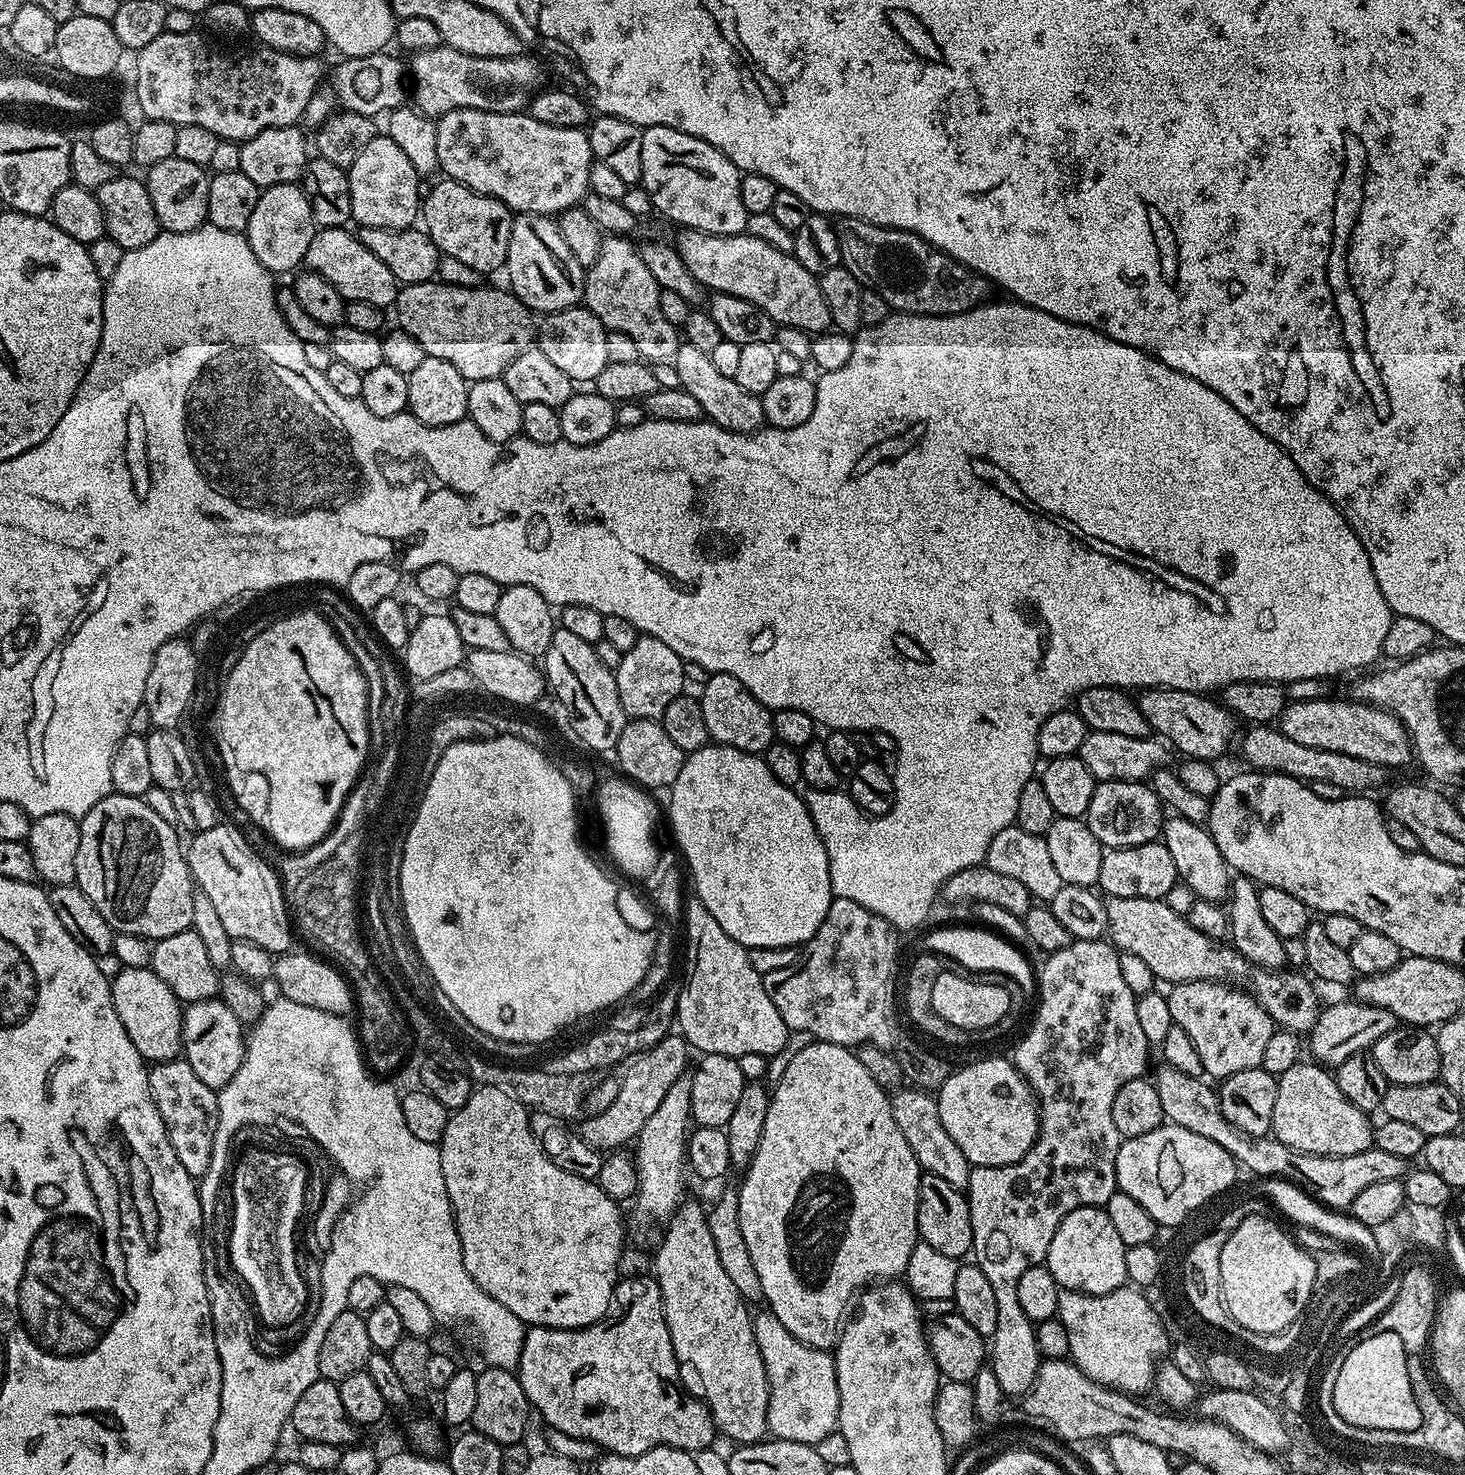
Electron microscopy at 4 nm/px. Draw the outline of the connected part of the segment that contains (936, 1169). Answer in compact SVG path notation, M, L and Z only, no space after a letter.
M915 1086L901 1087L895 1095L891 1097L894 1122L898 1122L902 1138L910 1142L910 1150L914 1150L914 1158L920 1163L921 1169L930 1174L938 1174L938 1178L950 1182L950 1186L967 1189L973 1165L968 1163L966 1154L958 1150L954 1138L946 1134L946 1126L942 1126L942 1118L938 1114L935 1095Z

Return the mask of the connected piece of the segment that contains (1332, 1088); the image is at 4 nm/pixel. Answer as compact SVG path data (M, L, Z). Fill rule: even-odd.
M1319 1063L1290 1066L1276 1081L1271 1135L1278 1142L1315 1156L1358 1154L1373 1147L1374 1124L1369 1113L1354 1106L1336 1085L1336 1077Z

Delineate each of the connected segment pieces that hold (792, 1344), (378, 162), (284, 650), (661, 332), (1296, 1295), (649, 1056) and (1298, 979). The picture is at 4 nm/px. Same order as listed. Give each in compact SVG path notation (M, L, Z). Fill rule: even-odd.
M771 1310L752 1317L754 1338L762 1354L768 1379L768 1430L777 1440L802 1442L815 1446L826 1434L837 1431L840 1423L840 1399L836 1362L831 1351L804 1344Z
M378 134L346 169L349 178L351 219L361 228L411 228L422 212L422 176L398 143L387 134Z
M297 610L291 615L273 622L245 646L237 664L224 678L220 689L222 690L220 694L218 692L218 708L220 704L219 751L228 752L228 748L232 748L232 752L236 752L236 760L240 760L240 764L244 764L244 768L264 768L264 772L268 772L268 780L272 780L272 812L268 812L268 824L272 824L272 829L267 835L273 841L276 839L284 848L294 848L290 850L303 850L319 843L333 828L348 793L361 779L360 767L363 766L364 759L368 756L368 750L370 751L368 687L364 681L362 670L354 662L350 650L346 650L346 646L340 641L336 631L332 629L331 623L319 611Z
M604 236L594 266L586 269L582 304L598 317L605 328L630 334L638 345L641 357L649 365L671 364L680 349L682 336L677 325L666 322L662 310L658 310L661 288L658 282L654 282L654 274L646 270L639 247L630 241L628 236Z
M1252 1215L1246 1217L1244 1221L1237 1228L1228 1234L1226 1238L1226 1246L1222 1246L1222 1258L1220 1259L1220 1295L1224 1298L1224 1304L1228 1308L1228 1312L1234 1318L1234 1322L1238 1322L1246 1330L1262 1332L1262 1333L1276 1333L1284 1329L1288 1329L1299 1317L1299 1310L1304 1302L1304 1297L1308 1295L1309 1285L1313 1284L1315 1276L1315 1263L1308 1252L1304 1253L1274 1221L1268 1220L1267 1215Z
M669 1034L627 1061L623 1069L624 1081L621 1082L616 1097L597 1116L592 1116L584 1125L579 1125L578 1131L586 1143L601 1150L620 1150L625 1147L627 1140L628 1143L635 1141L642 1126L650 1122L650 1114L654 1114L654 1110L658 1110L662 1103L662 1098L666 1098L670 1086L674 1086L674 1082L678 1082L678 1078L689 1071L688 1052L690 1053L690 1045L683 1036Z
M1109 896L1104 900L1104 905L1108 919L1107 935L1111 943L1120 952L1142 958L1142 962L1150 966L1157 981L1168 980L1169 985L1174 985L1195 980L1218 980L1243 988L1255 996L1266 1014L1270 1014L1273 1025L1289 1028L1297 1034L1311 1033L1316 1025L1322 1003L1316 997L1316 984L1303 971L1273 970L1251 964L1231 943L1211 940L1206 938L1206 934L1198 934L1198 930L1190 926L1187 916L1174 914L1174 910L1170 910L1163 900Z

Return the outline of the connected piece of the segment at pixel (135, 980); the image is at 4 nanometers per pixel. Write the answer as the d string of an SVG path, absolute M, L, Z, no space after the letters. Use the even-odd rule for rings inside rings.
M151 967L122 968L110 983L114 1010L118 1010L118 1018L122 1018L122 1026L126 1026L126 1034L130 1034L130 1042L134 1042L134 1050L138 1050L140 1057L146 1062L177 1059L184 1047L184 1008L174 990L170 990L170 986L166 986L166 982L162 982L162 978L158 978Z

